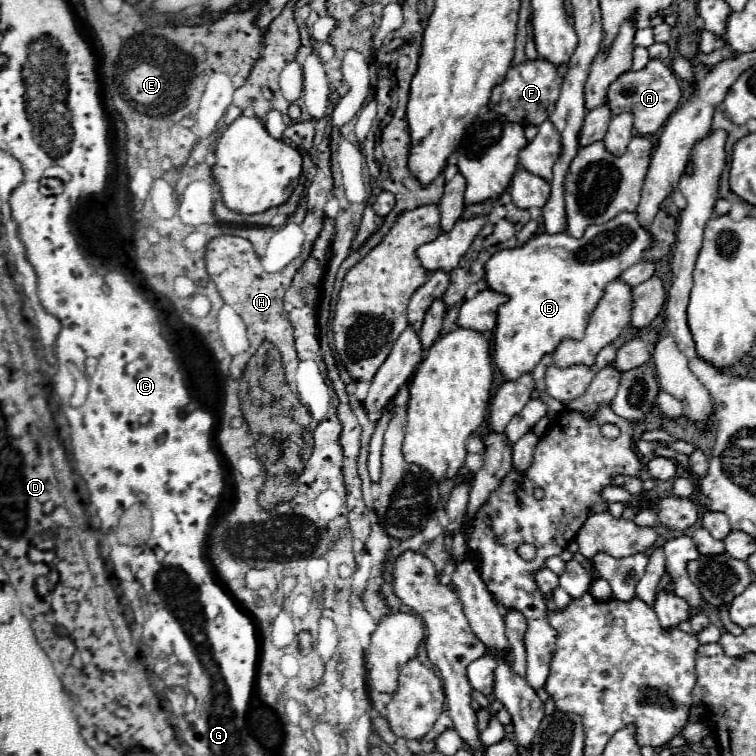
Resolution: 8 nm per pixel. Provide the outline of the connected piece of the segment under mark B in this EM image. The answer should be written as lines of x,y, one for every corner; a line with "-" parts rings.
622,213
610,223
590,225
580,239
568,233
540,233
530,237
524,245
496,251
484,265
486,287
506,295
508,301
498,307
494,327
494,363
504,381
514,381
530,373
544,355
554,355
562,341
578,341
584,335
590,313
594,311
604,287
614,281
622,271
640,261
640,255
652,247
652,235
636,223
634,213

